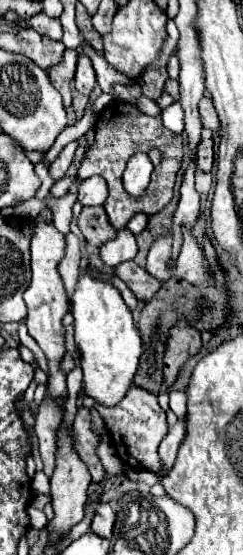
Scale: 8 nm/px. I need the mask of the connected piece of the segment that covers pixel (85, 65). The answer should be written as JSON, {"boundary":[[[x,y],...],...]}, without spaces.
{"boundary":[[[81,55],[77,61],[77,73],[75,73],[75,89],[83,95],[89,95],[91,89],[95,87],[95,71],[91,65],[91,59]]]}

